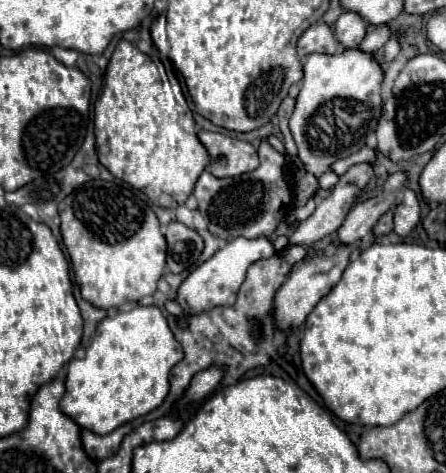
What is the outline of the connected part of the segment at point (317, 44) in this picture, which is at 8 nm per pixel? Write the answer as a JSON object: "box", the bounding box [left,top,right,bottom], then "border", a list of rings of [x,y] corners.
{"box":[297,22,343,60],"border":[[[323,22],[309,26],[309,28],[301,34],[301,38],[299,38],[299,42],[297,42],[297,56],[299,56],[301,60],[305,60],[305,58],[307,58],[309,54],[313,54],[313,52],[339,54],[341,50],[343,50],[343,46],[335,40],[333,30],[331,30],[327,24],[323,24]]]}

